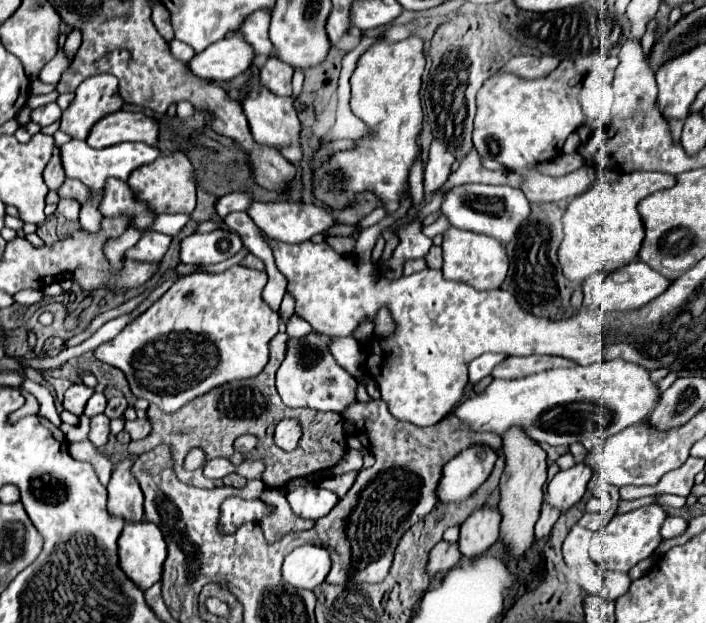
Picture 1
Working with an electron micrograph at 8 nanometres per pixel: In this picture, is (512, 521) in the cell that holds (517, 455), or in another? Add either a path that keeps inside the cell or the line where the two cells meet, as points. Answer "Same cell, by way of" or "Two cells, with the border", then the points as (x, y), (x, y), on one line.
Same cell, by way of (521, 489)

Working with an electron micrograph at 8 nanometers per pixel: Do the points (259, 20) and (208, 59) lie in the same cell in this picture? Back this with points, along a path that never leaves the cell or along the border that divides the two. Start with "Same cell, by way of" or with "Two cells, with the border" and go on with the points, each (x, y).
Two cells, with the border (235, 34), (241, 35), (243, 37), (243, 40), (247, 41), (247, 44), (251, 45), (251, 48), (253, 48), (253, 50), (255, 51), (257, 58)

